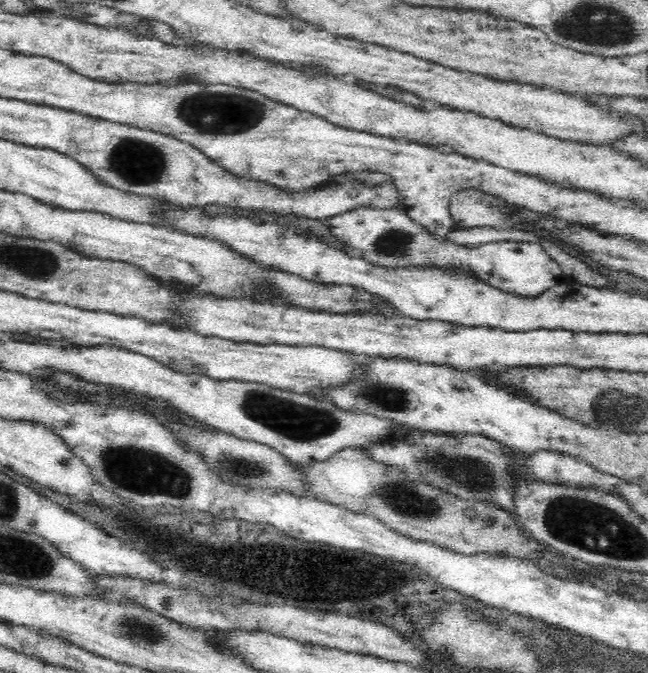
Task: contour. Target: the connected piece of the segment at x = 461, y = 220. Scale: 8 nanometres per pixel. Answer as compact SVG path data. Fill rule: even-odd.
M460 190L449 200L449 213L454 229L508 229L525 220L523 207L481 190Z

